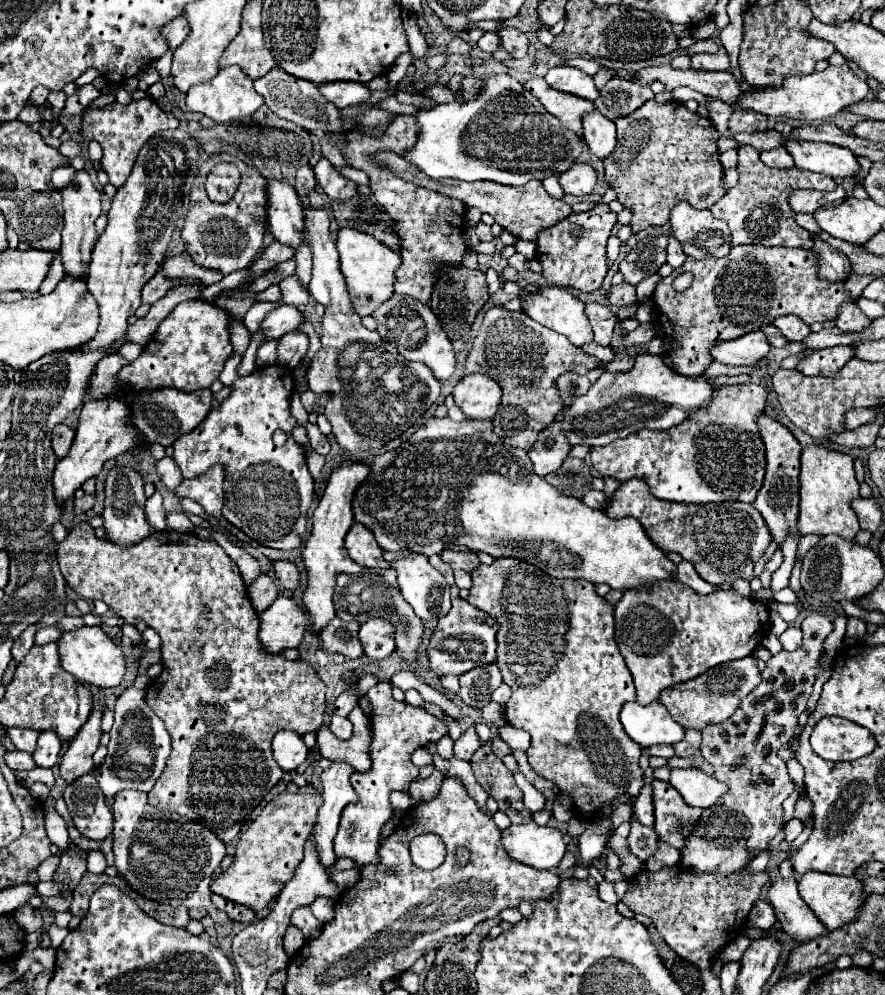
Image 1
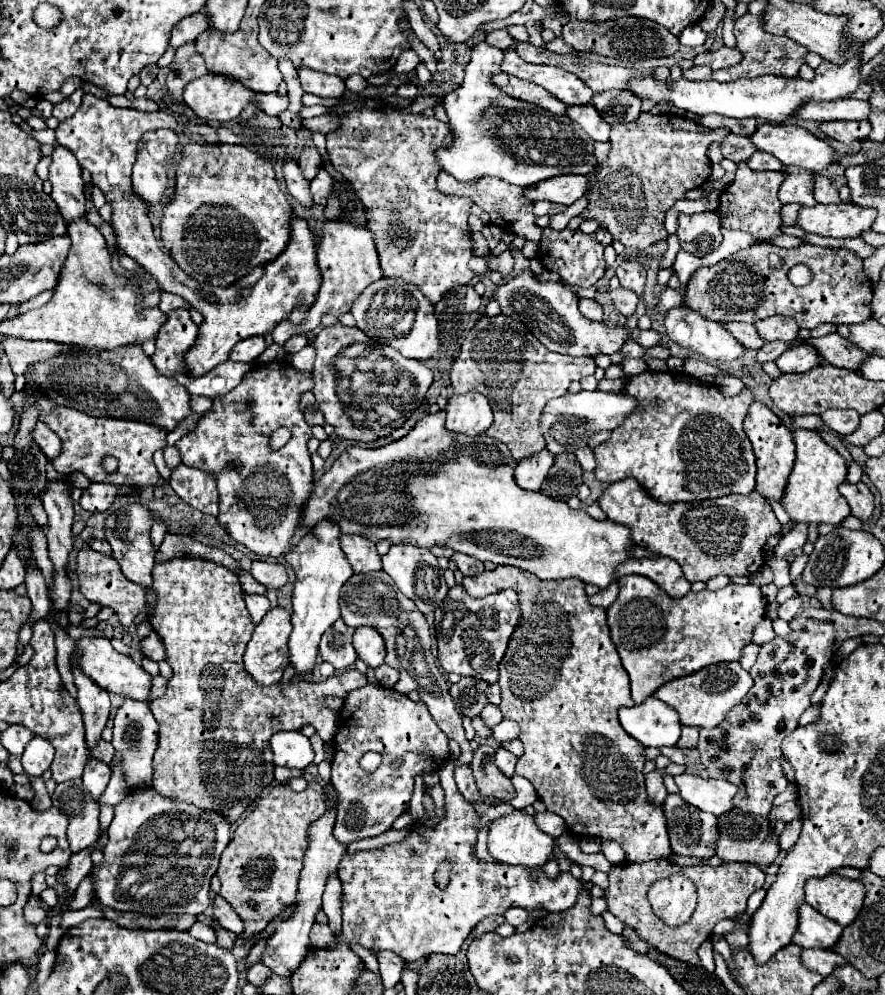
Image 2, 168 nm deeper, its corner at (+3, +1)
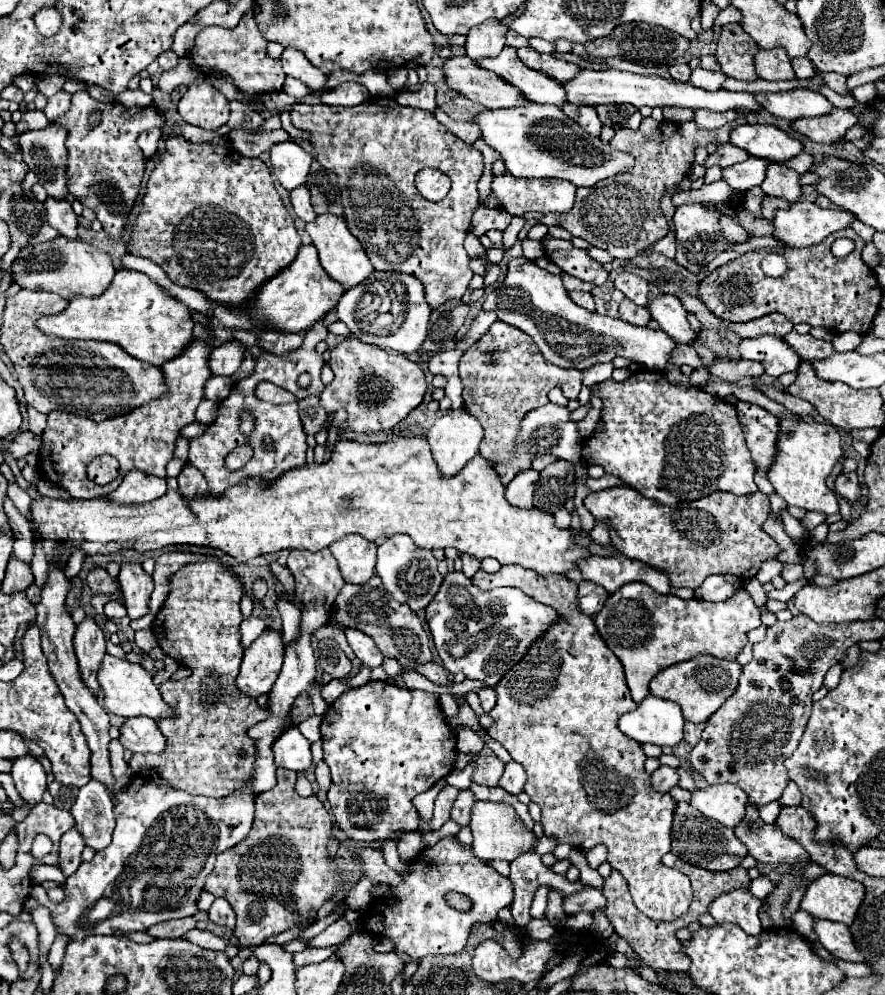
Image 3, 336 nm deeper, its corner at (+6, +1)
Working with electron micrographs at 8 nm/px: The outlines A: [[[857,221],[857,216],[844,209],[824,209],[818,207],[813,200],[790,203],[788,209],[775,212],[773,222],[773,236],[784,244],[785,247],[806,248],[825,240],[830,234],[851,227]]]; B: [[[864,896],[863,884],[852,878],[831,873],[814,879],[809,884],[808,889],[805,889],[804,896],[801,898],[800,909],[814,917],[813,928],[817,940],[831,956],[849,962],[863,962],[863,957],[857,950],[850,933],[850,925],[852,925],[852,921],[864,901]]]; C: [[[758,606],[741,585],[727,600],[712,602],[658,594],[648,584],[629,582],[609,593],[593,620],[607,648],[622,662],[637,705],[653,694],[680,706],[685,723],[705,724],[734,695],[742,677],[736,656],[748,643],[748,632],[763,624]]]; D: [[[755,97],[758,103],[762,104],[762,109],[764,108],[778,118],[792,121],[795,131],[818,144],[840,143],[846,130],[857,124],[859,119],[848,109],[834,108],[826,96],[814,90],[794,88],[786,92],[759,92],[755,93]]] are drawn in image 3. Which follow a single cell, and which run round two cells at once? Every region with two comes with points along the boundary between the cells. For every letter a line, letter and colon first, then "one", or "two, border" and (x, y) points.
A: one
B: two, border (814, 917), (838, 921), (845, 923), (849, 927)
C: two, border (734, 661), (709, 654), (700, 654), (692, 659), (669, 665), (649, 682), (649, 693)
D: two, border (834, 109), (823, 115), (802, 117), (792, 122)

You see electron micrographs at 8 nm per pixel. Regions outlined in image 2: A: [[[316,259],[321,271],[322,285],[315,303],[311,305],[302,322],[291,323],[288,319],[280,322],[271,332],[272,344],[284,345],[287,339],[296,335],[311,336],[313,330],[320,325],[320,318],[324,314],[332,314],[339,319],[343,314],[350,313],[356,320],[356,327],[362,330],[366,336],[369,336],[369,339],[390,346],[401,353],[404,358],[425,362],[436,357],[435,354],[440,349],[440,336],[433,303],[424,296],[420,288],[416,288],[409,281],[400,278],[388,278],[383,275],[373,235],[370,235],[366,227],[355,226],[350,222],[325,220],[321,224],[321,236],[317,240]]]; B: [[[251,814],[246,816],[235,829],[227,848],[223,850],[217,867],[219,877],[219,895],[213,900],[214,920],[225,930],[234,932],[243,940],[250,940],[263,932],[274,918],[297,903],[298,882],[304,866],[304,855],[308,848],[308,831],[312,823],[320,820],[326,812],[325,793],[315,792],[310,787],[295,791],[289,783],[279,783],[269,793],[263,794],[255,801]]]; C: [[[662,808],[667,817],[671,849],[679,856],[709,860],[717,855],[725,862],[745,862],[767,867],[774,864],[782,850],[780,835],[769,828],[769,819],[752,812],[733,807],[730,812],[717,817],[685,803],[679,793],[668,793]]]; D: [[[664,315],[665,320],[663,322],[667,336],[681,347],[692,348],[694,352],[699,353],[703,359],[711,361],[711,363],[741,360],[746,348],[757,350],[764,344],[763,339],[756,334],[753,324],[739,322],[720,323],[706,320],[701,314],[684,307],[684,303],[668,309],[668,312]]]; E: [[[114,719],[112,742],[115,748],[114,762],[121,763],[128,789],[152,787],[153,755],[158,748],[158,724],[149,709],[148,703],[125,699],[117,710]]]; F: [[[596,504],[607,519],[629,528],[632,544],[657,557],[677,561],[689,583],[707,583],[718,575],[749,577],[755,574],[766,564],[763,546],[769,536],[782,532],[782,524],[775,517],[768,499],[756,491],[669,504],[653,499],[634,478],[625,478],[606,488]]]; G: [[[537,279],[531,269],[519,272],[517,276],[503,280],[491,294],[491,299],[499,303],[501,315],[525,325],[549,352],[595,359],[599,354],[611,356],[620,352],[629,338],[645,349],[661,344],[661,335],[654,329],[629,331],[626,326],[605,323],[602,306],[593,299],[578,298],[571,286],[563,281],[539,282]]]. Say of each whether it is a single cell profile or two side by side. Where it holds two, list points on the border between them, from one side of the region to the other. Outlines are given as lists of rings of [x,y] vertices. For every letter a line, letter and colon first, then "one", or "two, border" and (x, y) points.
A: two, border (384, 275), (372, 281), (360, 293), (349, 306), (349, 312)
B: two, border (219, 895), (240, 918), (243, 924), (240, 935)
C: two, border (718, 817), (717, 828), (719, 830), (719, 838), (715, 848), (716, 854)
D: two, border (721, 323), (732, 335), (745, 348)
E: one
F: one
G: two, border (578, 298), (577, 305), (586, 316), (593, 320), (602, 321)

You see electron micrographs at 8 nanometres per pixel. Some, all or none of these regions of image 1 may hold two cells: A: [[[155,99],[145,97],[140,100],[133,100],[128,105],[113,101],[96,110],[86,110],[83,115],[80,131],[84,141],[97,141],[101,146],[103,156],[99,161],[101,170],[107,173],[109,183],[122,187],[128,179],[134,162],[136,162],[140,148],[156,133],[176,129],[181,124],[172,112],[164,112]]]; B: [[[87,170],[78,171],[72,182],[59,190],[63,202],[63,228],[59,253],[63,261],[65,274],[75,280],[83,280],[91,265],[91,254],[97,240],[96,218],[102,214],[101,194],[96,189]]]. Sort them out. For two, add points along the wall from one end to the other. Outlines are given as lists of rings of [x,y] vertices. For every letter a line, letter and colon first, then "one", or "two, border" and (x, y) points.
A: one
B: one

